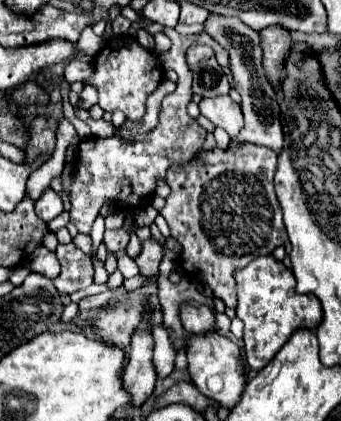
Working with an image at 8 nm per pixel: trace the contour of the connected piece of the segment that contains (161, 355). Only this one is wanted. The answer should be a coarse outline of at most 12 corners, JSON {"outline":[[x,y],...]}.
{"outline":[[164,323],[152,327],[154,365],[160,377],[174,369],[174,341]]}

